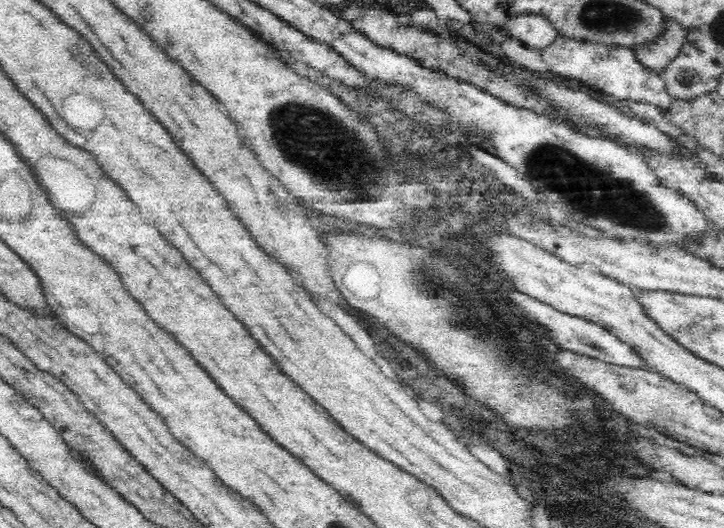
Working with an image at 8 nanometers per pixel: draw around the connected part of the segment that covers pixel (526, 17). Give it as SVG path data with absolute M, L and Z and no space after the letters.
M518 13L506 22L510 36L536 49L545 49L558 36L552 21L542 13Z

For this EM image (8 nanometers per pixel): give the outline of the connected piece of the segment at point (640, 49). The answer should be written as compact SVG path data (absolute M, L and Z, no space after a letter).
M664 17L663 31L655 41L643 42L634 47L635 59L642 66L661 75L664 68L682 52L688 42L688 29L676 19Z

